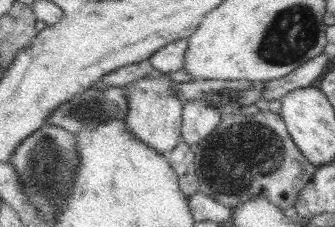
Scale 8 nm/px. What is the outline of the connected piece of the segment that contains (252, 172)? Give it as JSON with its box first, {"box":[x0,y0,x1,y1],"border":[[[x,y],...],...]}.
{"box":[191,106,314,209],"border":[[[261,106],[251,115],[226,114],[219,118],[218,125],[210,134],[191,147],[195,159],[194,175],[198,177],[198,192],[224,207],[233,209],[250,197],[264,197],[278,209],[286,209],[296,201],[298,192],[310,181],[314,165],[304,159],[290,139],[279,112],[271,112]]]}

